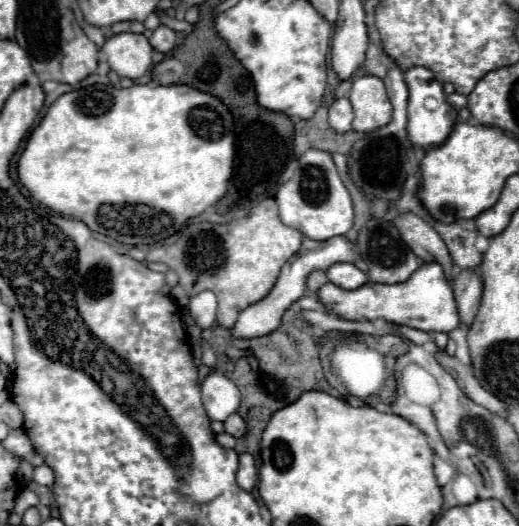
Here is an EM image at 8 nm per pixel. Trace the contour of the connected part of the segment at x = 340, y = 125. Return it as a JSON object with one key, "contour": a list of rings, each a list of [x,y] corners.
{"contour":[[[341,97],[329,107],[329,125],[337,133],[347,133],[351,131],[351,121],[353,121],[353,107],[349,99]]]}

